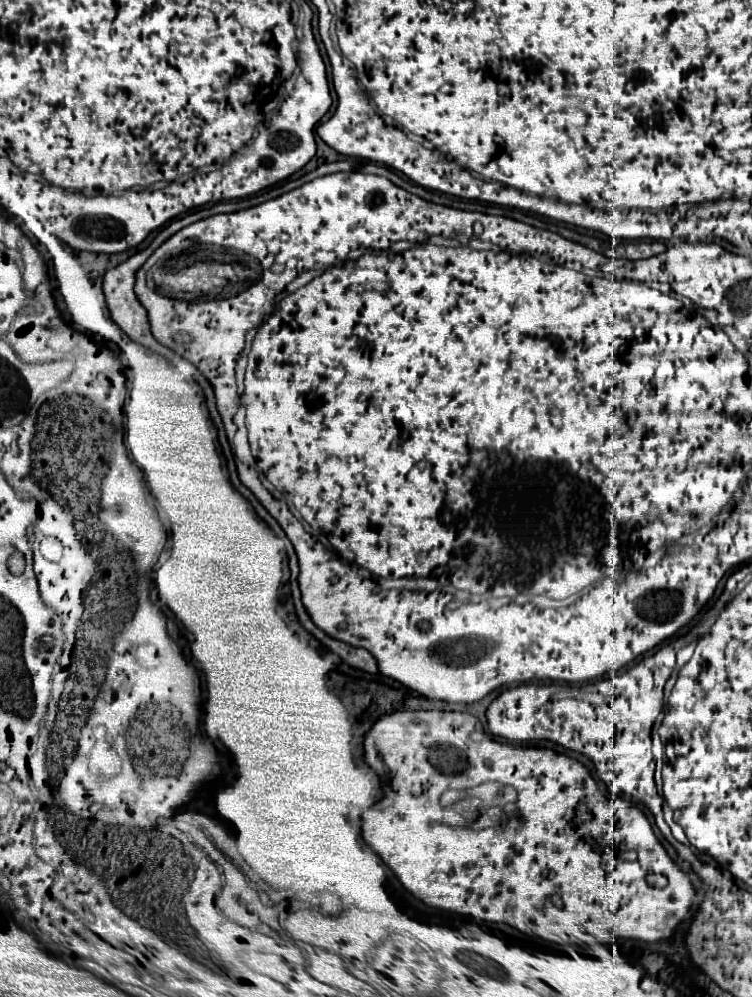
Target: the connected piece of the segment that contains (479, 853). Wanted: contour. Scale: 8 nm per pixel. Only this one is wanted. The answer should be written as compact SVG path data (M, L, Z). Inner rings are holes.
M399 711L399 713L393 713L393 715L383 715L373 725L373 729L367 733L367 737L365 737L365 761L379 775L379 779L383 783L385 797L371 811L367 811L363 815L363 839L383 859L383 863L391 867L391 871L397 875L397 879L403 883L403 887L407 891L411 891L417 899L421 899L423 903L427 903L431 907L455 911L459 915L469 915L469 917L475 917L475 919L481 919L481 921L507 923L507 925L513 925L513 929L517 929L517 931L525 931L525 935L541 937L545 941L559 943L559 945L577 945L577 941L591 945L591 925L597 925L597 927L601 927L605 931L611 931L613 935L625 937L625 939L639 939L639 941L647 941L647 943L655 943L655 941L667 939L667 937L671 937L673 927L677 927L683 921L683 917L687 915L689 907L693 905L695 889L693 889L689 877L683 873L681 867L677 867L669 859L667 851L663 849L663 845L653 835L653 829L651 829L647 817L633 803L621 799L621 811L617 807L615 809L617 819L613 819L613 805L611 805L611 801L601 793L601 789L597 787L597 783L593 781L589 771L577 759L571 759L571 757L565 757L565 755L557 755L555 751L543 749L543 747L521 747L521 745L497 743L493 737L489 737L483 731L479 719L469 715L469 713L453 713L453 711ZM487 781L497 781L497 783L501 783L505 787L513 787L515 793L517 793L517 799L513 803L503 805L501 809L489 809L489 817L493 821L491 827L487 827L483 831L459 831L459 829L463 829L463 827L457 827L457 825L461 825L461 811L441 809L439 807L441 793L447 791L447 789L471 789L471 787L477 787L477 785L487 783ZM581 799L587 801L587 807L591 809L591 813L595 817L593 817L593 821L583 823L579 829L569 829L569 821L577 817L577 809L575 807L577 807L577 803Z

